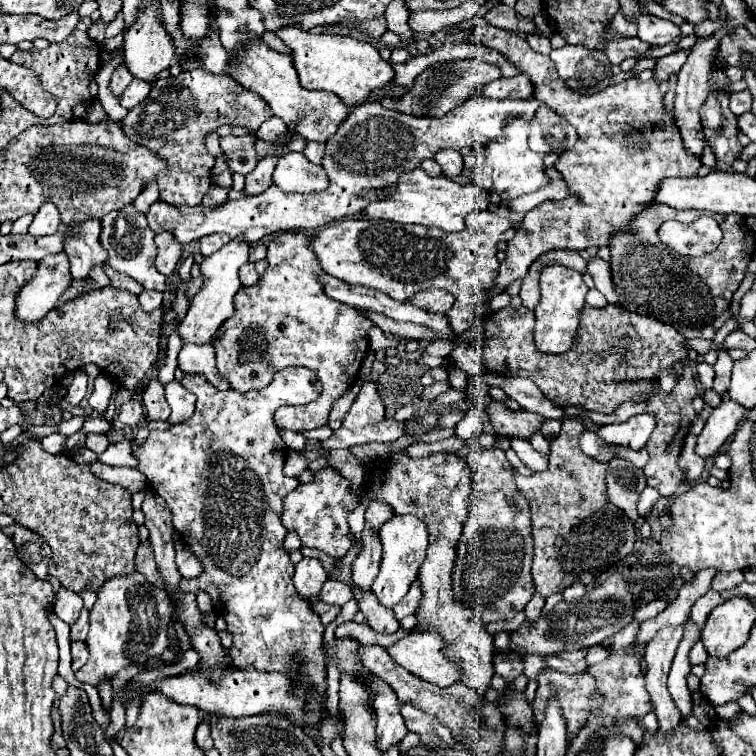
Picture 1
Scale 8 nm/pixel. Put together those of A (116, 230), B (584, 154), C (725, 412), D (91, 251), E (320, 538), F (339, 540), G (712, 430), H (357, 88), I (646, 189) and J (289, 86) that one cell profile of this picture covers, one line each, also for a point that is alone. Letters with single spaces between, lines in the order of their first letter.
A
B I
C G
D
E F
H
J

